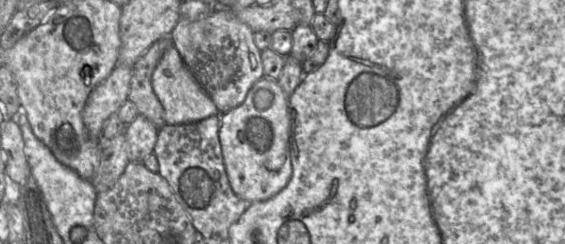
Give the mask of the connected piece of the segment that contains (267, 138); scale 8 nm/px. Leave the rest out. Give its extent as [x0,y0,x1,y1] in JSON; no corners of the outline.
[219,76,292,203]

